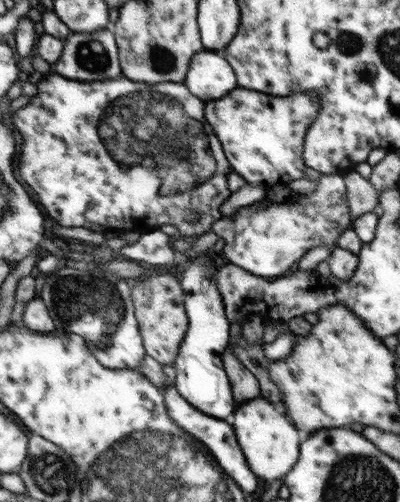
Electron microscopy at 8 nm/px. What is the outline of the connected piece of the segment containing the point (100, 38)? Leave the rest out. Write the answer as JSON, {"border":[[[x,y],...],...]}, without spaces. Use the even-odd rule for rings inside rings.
{"border":[[[102,28],[94,32],[73,32],[64,41],[62,55],[52,64],[52,71],[66,79],[102,81],[122,75],[118,46],[112,31]]]}

